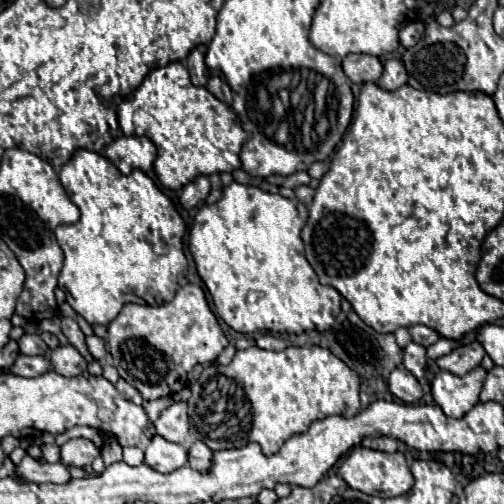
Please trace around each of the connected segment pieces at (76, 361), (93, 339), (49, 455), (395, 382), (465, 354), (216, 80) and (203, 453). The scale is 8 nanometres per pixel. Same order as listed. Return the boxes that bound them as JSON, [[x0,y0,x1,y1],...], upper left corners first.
[[50,345,88,377],[84,335,104,359],[40,445,60,463],[388,367,422,403],[436,343,484,375],[206,77,232,103],[188,441,212,471]]

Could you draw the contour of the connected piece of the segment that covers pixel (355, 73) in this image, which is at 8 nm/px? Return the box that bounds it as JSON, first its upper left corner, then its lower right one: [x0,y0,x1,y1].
[342,55,382,83]

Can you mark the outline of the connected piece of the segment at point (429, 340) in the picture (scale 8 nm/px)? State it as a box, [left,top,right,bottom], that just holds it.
[410,325,440,347]

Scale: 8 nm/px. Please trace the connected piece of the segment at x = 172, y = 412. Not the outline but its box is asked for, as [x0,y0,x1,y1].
[154,403,188,443]

